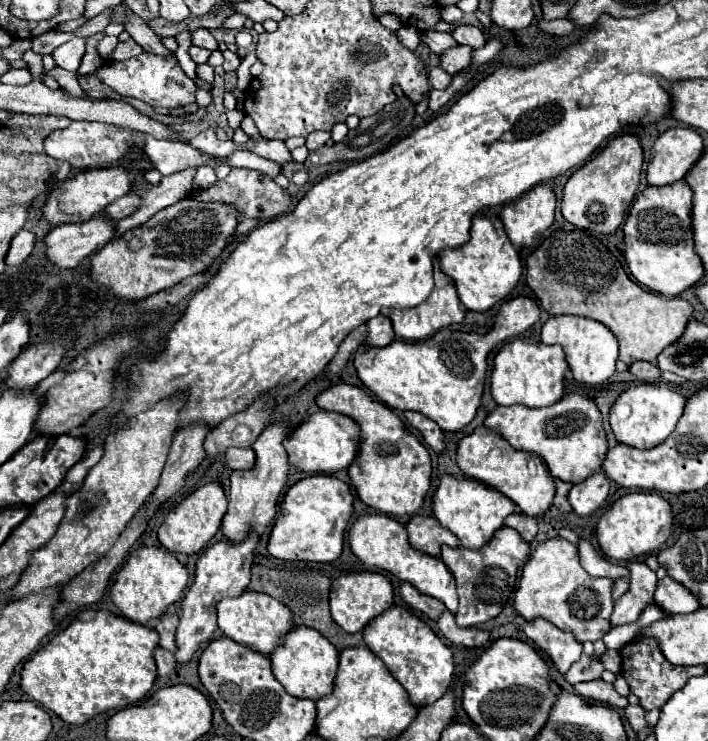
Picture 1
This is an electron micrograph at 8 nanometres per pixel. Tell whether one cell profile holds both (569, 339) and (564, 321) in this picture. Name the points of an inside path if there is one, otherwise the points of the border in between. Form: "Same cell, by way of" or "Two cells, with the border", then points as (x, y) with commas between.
Same cell, by way of (569, 330)

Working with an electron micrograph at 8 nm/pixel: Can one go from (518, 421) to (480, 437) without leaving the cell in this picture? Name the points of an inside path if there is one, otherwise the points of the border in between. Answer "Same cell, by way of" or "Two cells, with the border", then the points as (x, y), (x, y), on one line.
Two cells, with the border (483, 426), (502, 435), (514, 449), (529, 451), (539, 455), (546, 462), (555, 480)

